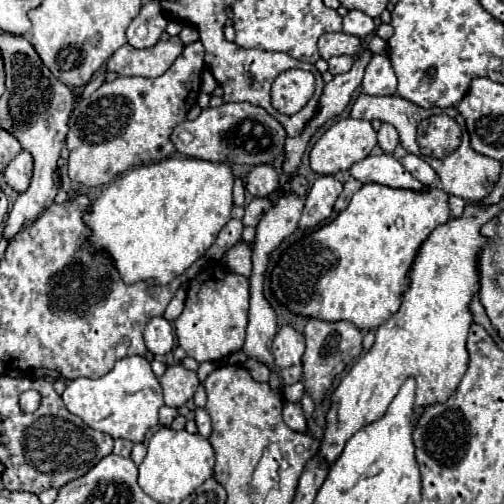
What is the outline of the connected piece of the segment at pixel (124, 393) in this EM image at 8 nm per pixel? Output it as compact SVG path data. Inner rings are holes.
M123 357L107 375L99 379L73 379L69 381L61 397L65 401L65 407L73 415L81 417L89 427L107 433L113 439L121 437L133 443L143 441L147 429L159 423L157 411L163 405L161 385L145 357Z

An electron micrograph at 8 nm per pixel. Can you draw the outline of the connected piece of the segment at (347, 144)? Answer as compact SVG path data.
M353 117L339 119L335 125L331 125L317 139L317 143L311 149L309 163L311 163L311 169L315 173L321 173L321 175L331 175L331 173L337 173L337 171L347 171L353 163L365 159L375 145L377 145L377 131L373 129L371 121L353 119Z

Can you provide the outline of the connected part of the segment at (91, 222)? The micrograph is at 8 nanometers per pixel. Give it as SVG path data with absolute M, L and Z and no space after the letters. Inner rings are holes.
M167 157L159 163L133 167L119 175L85 213L85 221L91 227L91 249L107 251L125 283L147 281L167 285L203 257L215 243L219 231L229 223L233 209L233 179L229 165L193 157Z

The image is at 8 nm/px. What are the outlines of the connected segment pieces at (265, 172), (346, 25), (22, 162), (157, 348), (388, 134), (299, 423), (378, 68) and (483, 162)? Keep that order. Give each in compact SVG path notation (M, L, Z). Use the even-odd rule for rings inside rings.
M257 165L247 175L245 187L253 197L269 197L279 187L279 173L271 165Z
M349 11L343 19L343 31L349 35L355 35L359 39L375 33L375 27L377 27L375 21L361 11Z
M21 151L5 169L5 181L17 193L23 193L29 187L33 173L33 157L27 151Z
M165 317L149 319L143 329L143 339L145 339L147 349L153 355L165 355L165 353L173 351L173 347L175 347L173 327Z
M383 123L381 129L379 129L379 147L385 151L385 153L393 153L393 149L399 145L399 133L393 125L389 123Z
M291 401L285 403L283 419L293 431L305 431L305 427L307 427L307 419L305 419L305 413L301 409L301 403L291 403Z
M373 55L365 67L365 77L361 89L367 95L393 95L397 91L397 77L391 67L389 57Z
M463 129L463 139L461 139L461 145L457 147L457 151L453 151L451 155L447 155L443 159L433 159L433 157L423 157L423 159L437 171L437 177L441 181L441 189L449 195L457 195L457 197L465 199L467 203L477 203L483 197L487 197L493 191L493 187L499 179L499 173L501 173L499 161L493 161L485 155L479 155L469 147L469 135L465 129Z

